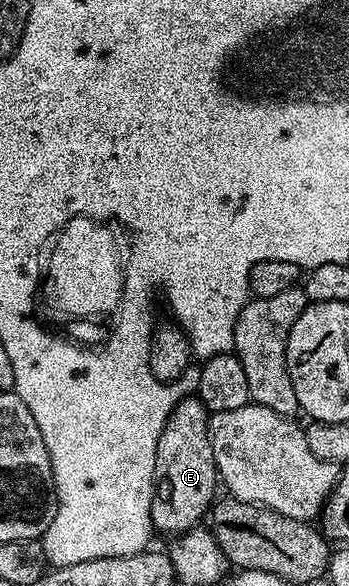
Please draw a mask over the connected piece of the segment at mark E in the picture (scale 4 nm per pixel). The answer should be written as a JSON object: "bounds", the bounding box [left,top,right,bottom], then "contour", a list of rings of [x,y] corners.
{"bounds":[150,397,218,536],"contour":[[[199,397],[184,398],[168,414],[168,419],[164,422],[164,427],[159,427],[158,433],[154,438],[154,480],[156,487],[152,490],[152,507],[150,516],[152,517],[153,527],[164,534],[179,536],[186,533],[187,530],[197,529],[200,522],[205,521],[214,499],[217,497],[216,486],[218,490],[218,475],[216,472],[216,461],[214,460],[214,448],[210,440],[208,431],[208,420],[210,412],[204,407],[204,403]]]}

